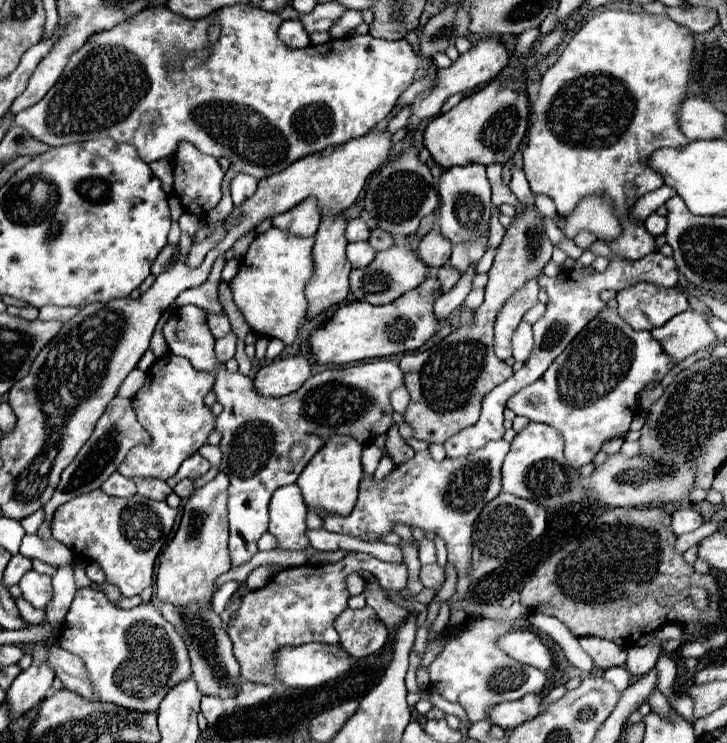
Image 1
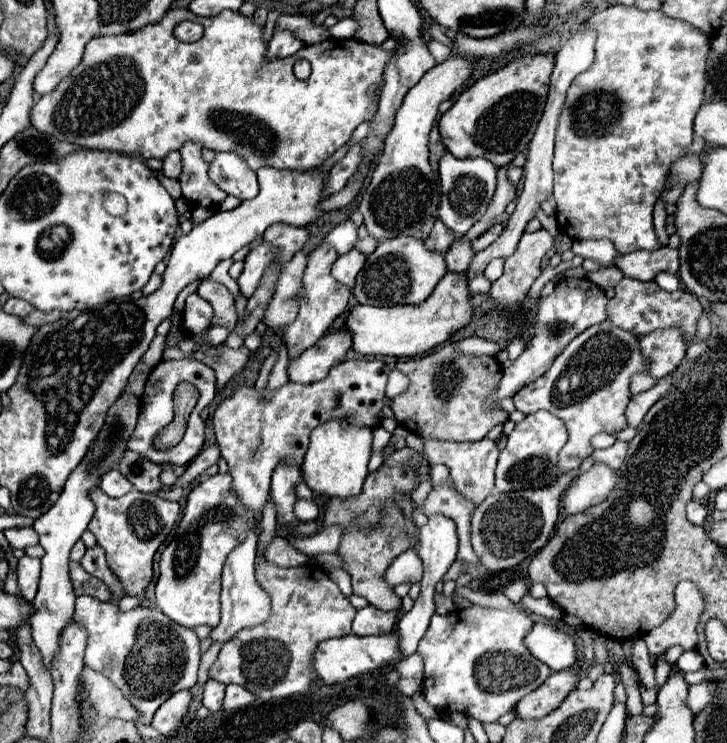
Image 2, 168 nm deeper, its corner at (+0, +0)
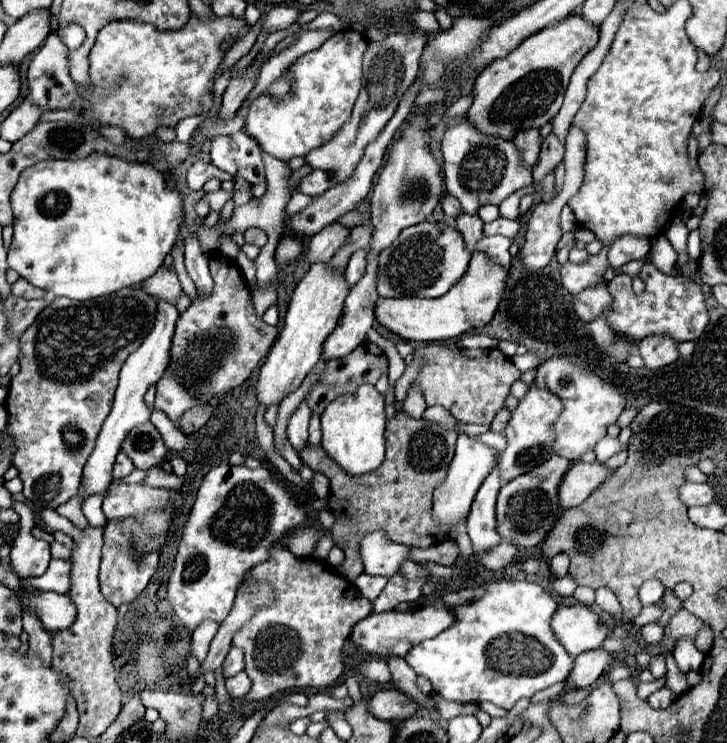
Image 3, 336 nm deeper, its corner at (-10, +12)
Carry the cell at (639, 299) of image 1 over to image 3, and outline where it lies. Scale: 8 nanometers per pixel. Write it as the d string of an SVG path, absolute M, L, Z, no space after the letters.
M645 262L639 278L645 282L645 290L641 294L635 294L631 288L633 278L629 274L617 274L609 282L609 292L613 296L613 304L603 310L607 322L615 332L629 336L631 340L639 342L645 336L651 334L669 334L679 342L685 340L697 340L705 326L709 324L709 312L705 296L699 288L699 284L687 276L667 276L657 270L653 262Z

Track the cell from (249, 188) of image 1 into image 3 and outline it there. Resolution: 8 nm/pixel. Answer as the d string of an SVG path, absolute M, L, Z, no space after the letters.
M245 132L213 138L211 162L223 172L247 180L251 186L265 182L265 166L261 160L259 142Z

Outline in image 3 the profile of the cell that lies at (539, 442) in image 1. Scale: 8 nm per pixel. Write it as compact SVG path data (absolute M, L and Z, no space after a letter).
M533 384L529 386L527 396L511 412L511 420L503 432L503 436L507 438L507 448L505 448L503 456L499 458L499 470L501 470L501 476L505 482L531 472L533 468L537 468L539 464L543 464L545 460L549 460L553 456L553 444L555 444L553 424L561 412L563 412L563 404L555 394L537 390Z

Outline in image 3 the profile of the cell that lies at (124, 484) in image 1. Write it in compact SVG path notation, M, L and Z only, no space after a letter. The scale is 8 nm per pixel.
M119 452L117 460L115 460L115 468L113 468L113 478L125 478L125 476L129 476L133 470L135 470L133 462L131 462L123 452Z

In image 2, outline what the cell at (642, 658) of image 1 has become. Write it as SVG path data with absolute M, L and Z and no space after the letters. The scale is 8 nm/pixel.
M679 582L675 588L675 604L673 614L643 636L651 656L659 656L671 646L683 646L683 650L697 646L695 626L705 606L701 592L697 592L697 586L691 582Z

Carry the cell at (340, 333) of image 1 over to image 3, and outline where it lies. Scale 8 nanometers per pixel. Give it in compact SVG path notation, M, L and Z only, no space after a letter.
M473 252L471 262L463 278L439 298L379 298L375 304L377 322L389 332L409 342L441 342L457 338L473 328L483 328L495 314L499 304L499 292L503 292L503 280L507 268L493 266L483 252Z

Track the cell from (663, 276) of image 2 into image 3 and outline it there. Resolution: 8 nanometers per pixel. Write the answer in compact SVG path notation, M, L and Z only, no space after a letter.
M657 236L653 240L651 252L649 252L651 262L663 272L663 274L679 274L679 264L677 264L677 252L671 246L671 242L665 236Z

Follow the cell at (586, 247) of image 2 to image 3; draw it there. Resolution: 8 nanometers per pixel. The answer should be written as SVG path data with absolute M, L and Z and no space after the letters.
M625 234L625 236L619 236L611 242L607 258L609 258L609 264L613 268L619 268L631 260L645 258L649 254L649 250L651 250L651 240Z

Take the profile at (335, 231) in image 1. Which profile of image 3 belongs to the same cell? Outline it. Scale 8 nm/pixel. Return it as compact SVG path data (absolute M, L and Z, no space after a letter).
M315 262L307 270L307 274L297 284L293 298L289 302L283 332L275 340L265 364L261 366L259 382L257 382L259 404L269 406L273 402L281 402L287 394L291 394L301 386L303 378L313 370L313 366L321 358L321 344L333 332L341 316L343 302L349 294L349 288L351 286L347 284L345 274L333 270L327 262Z

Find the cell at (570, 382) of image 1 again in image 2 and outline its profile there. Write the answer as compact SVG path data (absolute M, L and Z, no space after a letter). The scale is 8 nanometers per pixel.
M609 320L595 324L575 336L573 342L555 358L553 366L533 384L521 388L515 396L515 408L523 414L547 410L561 418L567 428L567 444L559 452L557 472L565 474L581 466L591 456L591 438L599 432L615 434L627 426L625 408L631 400L629 382L635 372L645 372L647 362L641 356L639 340Z

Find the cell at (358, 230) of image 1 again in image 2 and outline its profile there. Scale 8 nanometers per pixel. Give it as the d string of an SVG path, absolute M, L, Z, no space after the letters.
M347 220L347 222L341 222L337 224L325 238L323 242L327 242L331 248L335 248L337 254L345 254L353 248L357 240L357 226L353 224L353 220Z

